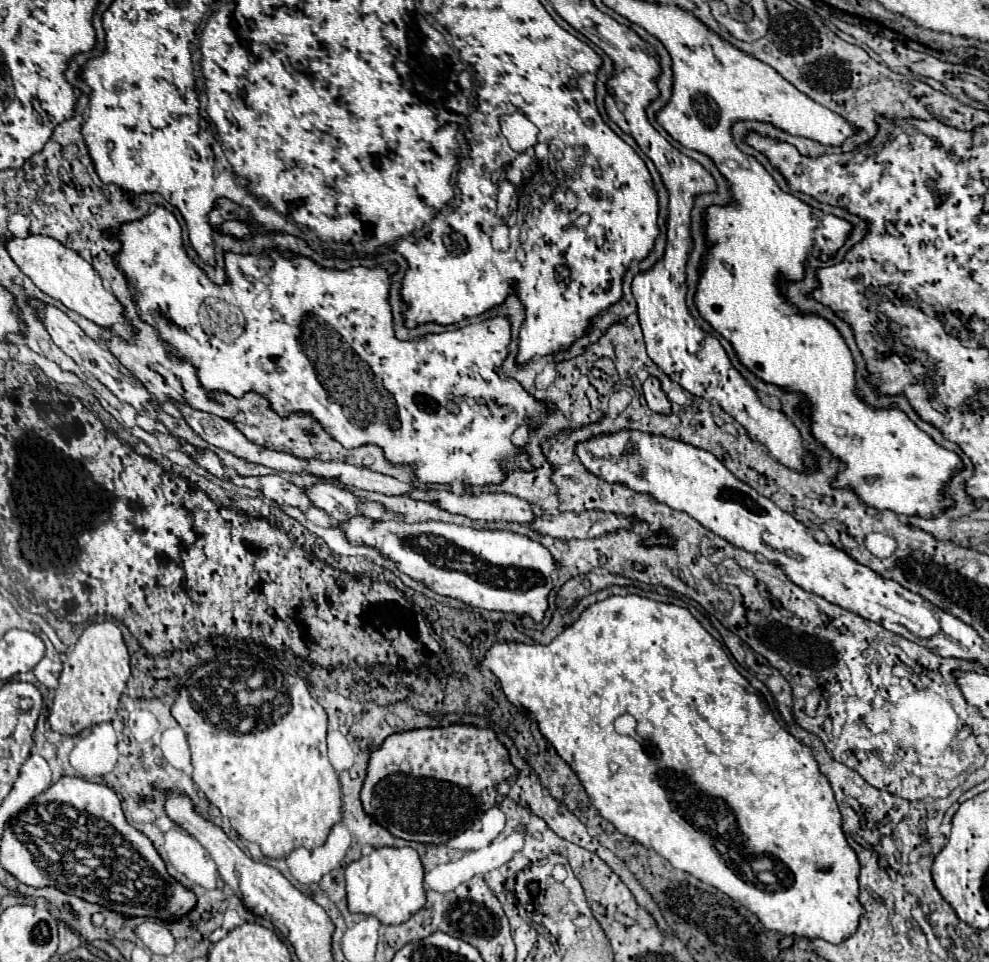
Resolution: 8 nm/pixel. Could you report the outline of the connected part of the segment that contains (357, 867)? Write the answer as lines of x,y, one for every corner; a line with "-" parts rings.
376,848
372,854
348,864
345,868
346,898
350,912
362,912
376,916
382,924
402,924
414,916
426,904
426,892
422,886
424,868
414,848

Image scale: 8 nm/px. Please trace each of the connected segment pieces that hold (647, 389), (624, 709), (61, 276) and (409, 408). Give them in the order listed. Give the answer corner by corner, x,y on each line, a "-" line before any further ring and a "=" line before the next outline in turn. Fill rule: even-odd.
648,378
644,382
644,396
646,396
646,402
650,406
652,412
658,412
658,414
672,414
672,404
670,400
666,398
666,394
660,390
660,382
658,378
=
610,596
602,602
584,608
580,618
574,624
566,626
550,644
496,642
484,654
482,666
490,668
496,674
506,698
516,708
524,706
530,718
540,724
542,734
582,780
592,800
592,806
606,820
610,820
618,828
618,832
638,840
648,848
654,848
674,868
696,876
698,880
718,888
732,900
740,902
744,908
754,912
768,930
776,930
780,934
796,934
810,940
822,938
834,944
856,932
856,924
864,914
864,908
858,902
860,864
856,852
848,846
846,836
842,832
842,816
828,778
820,772
812,750
800,744
776,722
774,714
764,704
760,692
734,668
722,644
706,632
706,628
690,614
688,608
656,602
642,596
-
622,714
632,714
636,718
636,734
640,736
640,740
616,734
614,720
=
26,236
26,238
12,238
6,244
12,260
20,266
20,270
50,298
62,302
68,310
92,320
94,324
102,328
114,328
116,324
122,324
126,328
128,336
136,334
136,328
126,316
124,306
118,302
118,298
104,288
100,274
82,260
74,250
62,246
58,240
48,236
=
158,206
138,222
122,224
118,238
122,250
116,262
136,292
142,320
156,326
160,338
170,342
180,358
198,368
200,384
206,390
228,392
236,398
248,390
256,390
270,400
280,416
298,410
306,412
318,418
318,422
346,448
378,444
384,448
390,462
410,464
418,480
428,484
452,484
456,480
470,486
498,484
504,480
500,462
510,458
520,470
532,468
528,456
512,444
510,436
520,424
526,424
524,418
528,416
534,418
532,426
538,426
548,414
548,406
532,398
516,380
502,380
494,372
508,356
508,318
498,316
460,330
432,334
416,342
400,342
394,336
388,304
390,274
396,266
384,264
374,270
352,268
338,272
324,270
304,256
284,260
276,252
260,256
228,252
226,272
230,284
216,286
184,252
180,224
164,206
-
210,296
238,306
246,318
244,332
230,344
206,334
200,324
198,308

